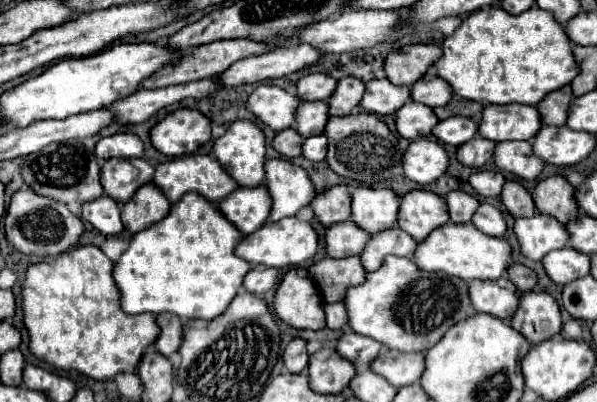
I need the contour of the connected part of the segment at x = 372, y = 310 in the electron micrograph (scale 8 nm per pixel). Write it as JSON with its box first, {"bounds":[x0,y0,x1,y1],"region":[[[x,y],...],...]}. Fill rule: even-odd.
{"bounds":[344,255,474,353],"region":[[[390,255],[378,271],[366,275],[364,283],[346,289],[344,305],[352,331],[402,353],[426,351],[436,345],[452,325],[474,313],[466,289],[466,281],[458,277],[420,271],[410,259]]]}

